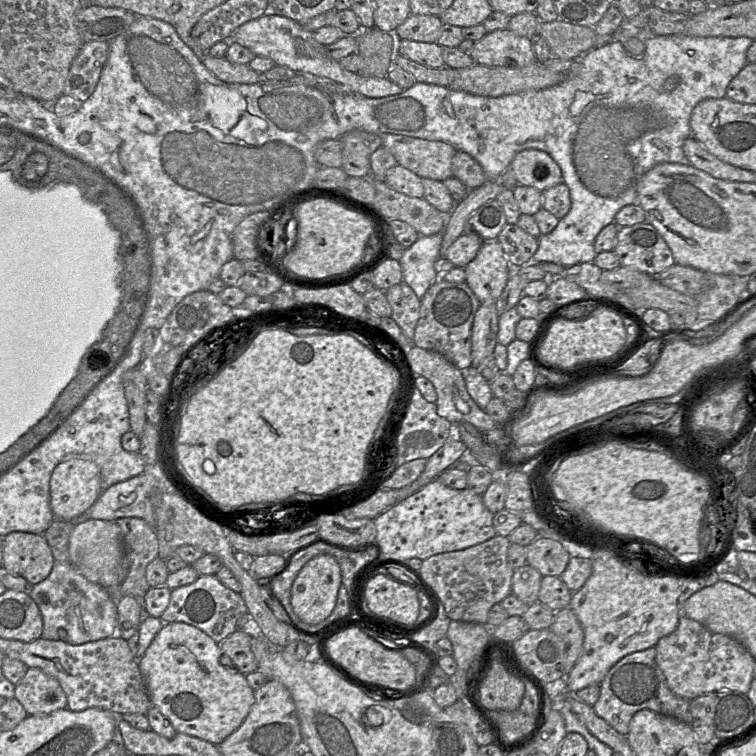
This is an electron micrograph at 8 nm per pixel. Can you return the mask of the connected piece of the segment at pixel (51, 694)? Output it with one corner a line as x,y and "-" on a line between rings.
28,668
15,685
15,698
28,715
48,714
67,707
60,683
38,668

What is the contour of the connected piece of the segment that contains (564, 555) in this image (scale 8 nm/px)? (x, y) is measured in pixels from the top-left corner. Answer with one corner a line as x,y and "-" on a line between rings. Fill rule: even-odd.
537,537
526,547
527,564
534,567
542,576
557,576
566,569
570,553
557,541

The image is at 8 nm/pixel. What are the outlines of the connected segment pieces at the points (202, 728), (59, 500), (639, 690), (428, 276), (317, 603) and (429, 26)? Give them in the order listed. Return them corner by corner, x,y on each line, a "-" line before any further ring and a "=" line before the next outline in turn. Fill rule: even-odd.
172,622
164,623
160,631
157,633
157,635
154,637
151,644
147,648
145,654
140,659
138,659
139,669
145,680
152,705
159,709
162,715
171,722
172,726
178,733
184,733
190,736
195,736
217,746
240,727
255,702
255,690
253,690
249,686
246,680
246,676
239,672
235,667
227,668
222,666
220,663
220,657
222,654
223,653
219,647
219,644
217,644
202,630
187,623
=
65,458
50,478
50,507
56,519
72,520
90,508
102,493
99,466
89,458
=
655,647
626,655
608,671
600,683
600,696
593,709
599,717
624,736
628,734
634,714
643,709
673,717
686,724
692,724
694,720
689,710
691,700
682,698
669,689
655,658
=
442,233
419,236
399,260
402,280
409,285
419,299
422,299
429,287
440,275
434,269
435,261
440,257
=
313,555
297,574
291,588
291,606
301,622
317,625
330,616
342,584
339,563
332,555
=
411,13
408,18
396,28
396,34
400,39
437,43
442,24
438,16

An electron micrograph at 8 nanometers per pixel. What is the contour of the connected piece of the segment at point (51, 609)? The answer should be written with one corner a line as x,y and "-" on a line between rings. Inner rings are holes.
55,561
49,576
38,584
33,585
29,596
38,606
43,622
41,638
47,640
59,640
58,630
66,630
66,642
71,645
81,645
84,643
98,641
113,637
117,632
118,611
117,604
112,599
109,592
98,584
88,581
78,573
71,564
-
41,595
48,596
48,602
41,599

